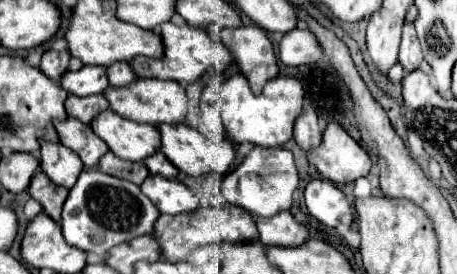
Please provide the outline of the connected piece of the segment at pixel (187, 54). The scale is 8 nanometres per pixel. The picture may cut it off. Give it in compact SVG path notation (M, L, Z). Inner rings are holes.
M165 22L161 24L163 32L163 44L165 44L165 54L163 58L152 59L138 56L131 60L129 64L133 66L135 74L139 78L161 78L161 80L175 80L175 82L195 82L199 80L211 66L219 72L225 72L233 64L233 54L225 48L225 44L217 44L211 40L207 30L203 28L193 28L187 24L173 24Z

